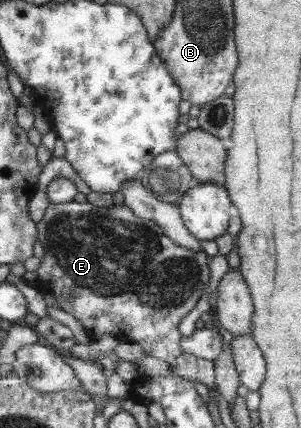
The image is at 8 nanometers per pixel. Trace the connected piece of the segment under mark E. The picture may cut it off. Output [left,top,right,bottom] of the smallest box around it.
[34,201,216,388]

